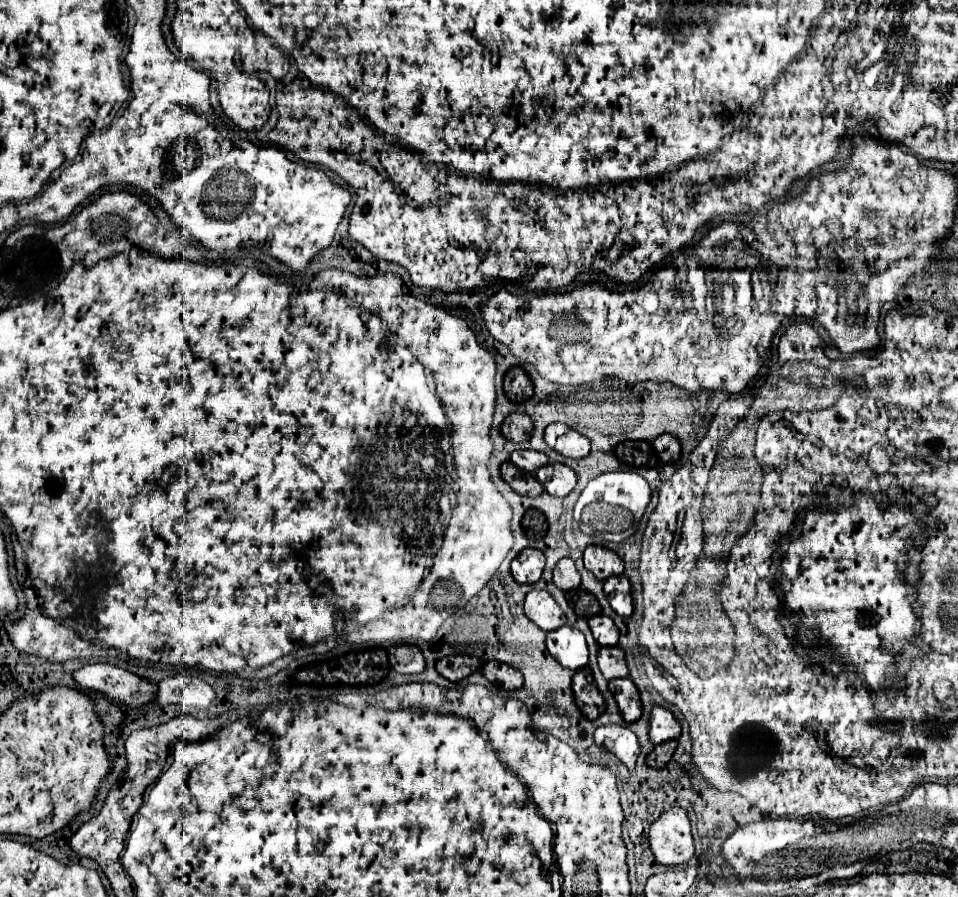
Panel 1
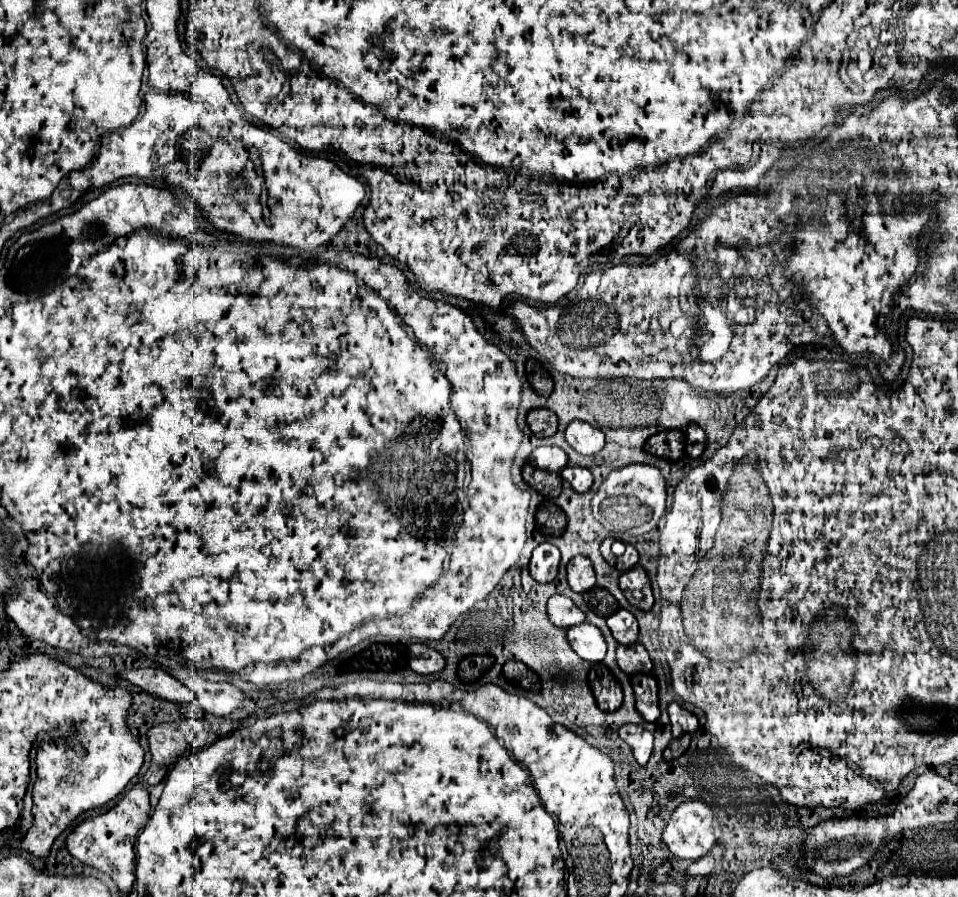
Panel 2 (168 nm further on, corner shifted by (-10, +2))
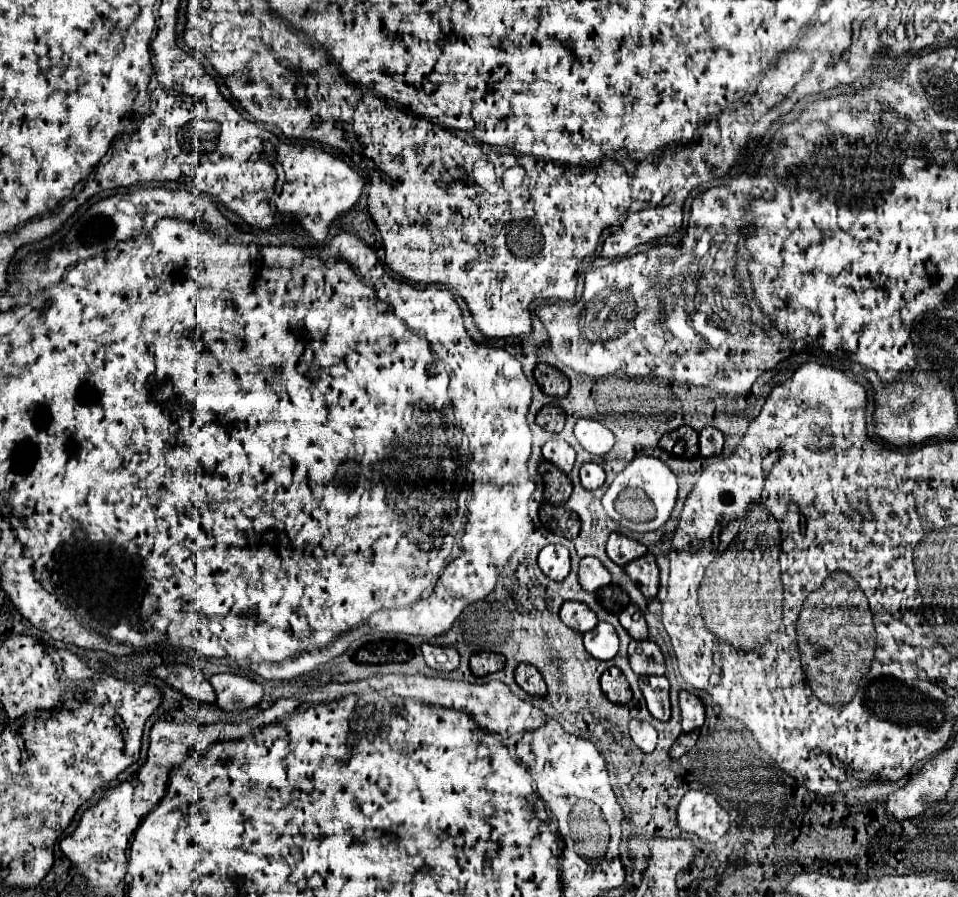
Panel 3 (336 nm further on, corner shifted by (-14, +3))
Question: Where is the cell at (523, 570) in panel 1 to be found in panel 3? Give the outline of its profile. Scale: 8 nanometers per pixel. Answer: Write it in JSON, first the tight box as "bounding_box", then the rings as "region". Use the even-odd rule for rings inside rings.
{"bounding_box":[538,545,570,581],"region":[[[548,545],[538,555],[540,569],[546,577],[554,581],[562,581],[570,573],[570,553],[564,545]]]}

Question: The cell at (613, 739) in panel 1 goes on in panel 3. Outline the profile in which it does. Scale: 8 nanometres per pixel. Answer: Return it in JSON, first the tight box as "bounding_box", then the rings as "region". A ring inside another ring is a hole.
{"bounding_box":[630,719,656,753],"region":[[[632,719],[630,721],[630,735],[632,741],[644,751],[644,753],[652,753],[656,747],[656,729],[640,719]]]}

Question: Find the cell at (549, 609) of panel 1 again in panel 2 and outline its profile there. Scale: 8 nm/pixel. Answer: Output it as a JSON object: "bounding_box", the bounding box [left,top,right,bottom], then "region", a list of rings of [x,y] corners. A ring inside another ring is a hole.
{"bounding_box":[548,594,584,628],"region":[[[556,594],[548,600],[548,618],[554,626],[570,628],[578,622],[584,622],[584,612],[578,610],[570,598]]]}

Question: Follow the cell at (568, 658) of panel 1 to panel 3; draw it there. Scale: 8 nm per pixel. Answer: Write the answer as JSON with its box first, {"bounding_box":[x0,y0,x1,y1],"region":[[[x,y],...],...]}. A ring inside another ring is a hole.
{"bounding_box":[584,623,618,659],"region":[[[600,623],[590,633],[584,633],[584,647],[596,659],[614,659],[618,645],[618,633],[610,623]]]}

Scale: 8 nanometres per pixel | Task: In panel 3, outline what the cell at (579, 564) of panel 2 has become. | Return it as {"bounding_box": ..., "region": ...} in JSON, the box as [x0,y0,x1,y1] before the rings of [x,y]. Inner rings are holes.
{"bounding_box":[578,557,612,591],"region":[[[584,557],[580,561],[578,579],[586,591],[596,591],[600,587],[610,585],[610,581],[612,581],[608,569],[602,565],[602,561],[598,557]]]}

